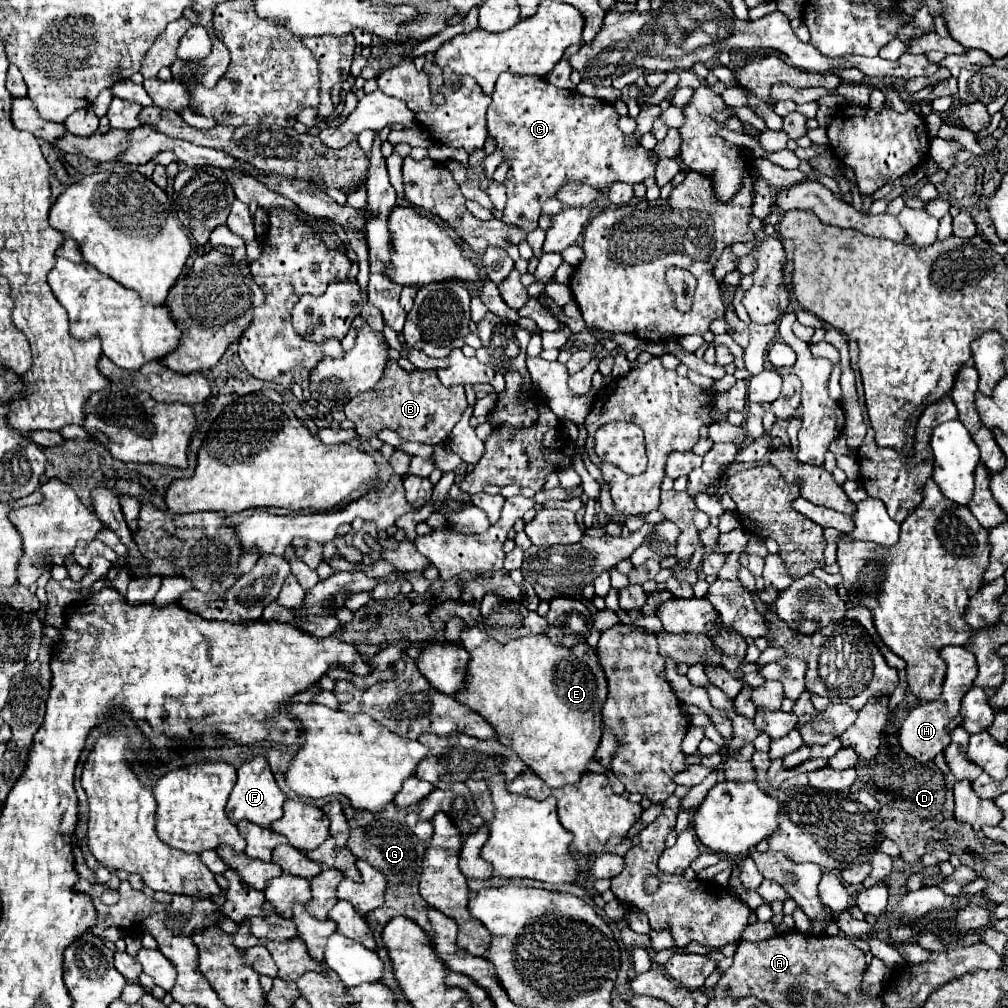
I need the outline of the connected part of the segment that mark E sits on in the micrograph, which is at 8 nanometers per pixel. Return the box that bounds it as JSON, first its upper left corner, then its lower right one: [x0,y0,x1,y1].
[455,627,607,789]

